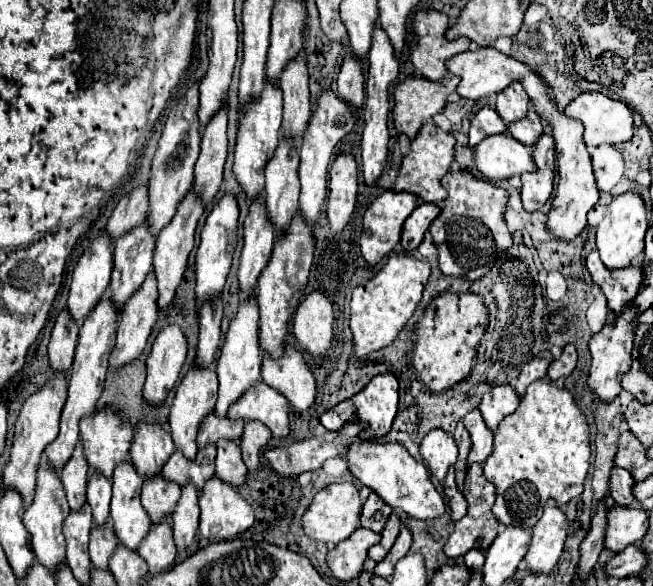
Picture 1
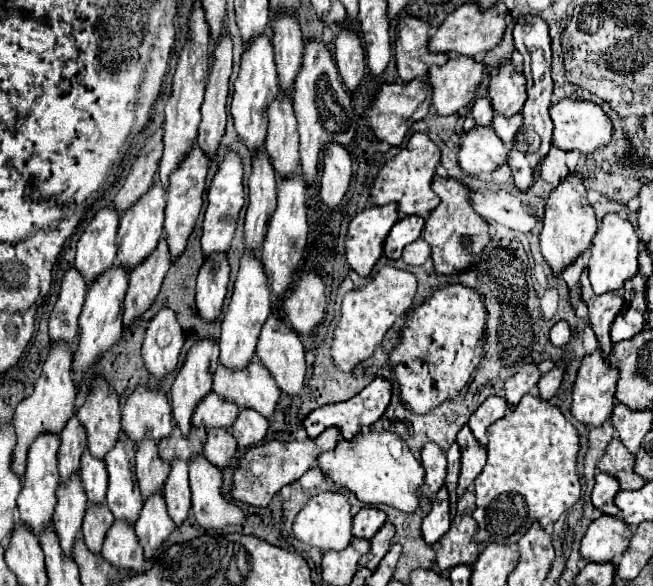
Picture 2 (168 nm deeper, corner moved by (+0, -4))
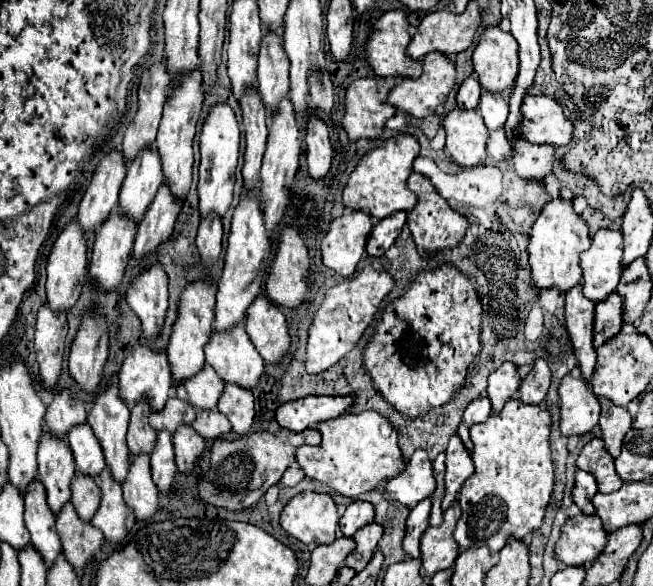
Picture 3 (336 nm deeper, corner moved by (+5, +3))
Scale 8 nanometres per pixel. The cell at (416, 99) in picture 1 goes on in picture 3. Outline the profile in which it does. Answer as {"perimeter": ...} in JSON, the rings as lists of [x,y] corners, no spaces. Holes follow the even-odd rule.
{"perimeter":[[[365,77],[365,79],[357,79],[347,87],[347,97],[345,97],[345,117],[343,117],[343,127],[349,135],[351,141],[357,141],[361,137],[367,139],[379,139],[385,131],[385,123],[387,119],[391,119],[397,109],[387,103],[387,95],[389,91],[395,87],[395,79],[387,79],[387,77]]]}

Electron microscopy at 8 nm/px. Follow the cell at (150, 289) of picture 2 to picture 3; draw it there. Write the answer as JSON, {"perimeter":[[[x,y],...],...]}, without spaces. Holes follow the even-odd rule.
{"perimeter":[[[165,185],[159,187],[155,201],[147,209],[143,221],[137,225],[137,235],[133,245],[135,259],[143,259],[155,253],[161,243],[169,241],[179,211],[181,211],[181,205],[171,197],[169,189]]]}

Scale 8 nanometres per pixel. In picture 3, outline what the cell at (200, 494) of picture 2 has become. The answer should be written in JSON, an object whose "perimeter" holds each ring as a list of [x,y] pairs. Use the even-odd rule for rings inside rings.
{"perimeter":[[[181,425],[173,435],[173,447],[179,473],[195,473],[197,461],[205,451],[205,439],[199,433],[195,433],[193,427]]]}

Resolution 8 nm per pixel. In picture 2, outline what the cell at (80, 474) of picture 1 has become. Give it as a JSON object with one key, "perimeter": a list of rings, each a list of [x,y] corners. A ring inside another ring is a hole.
{"perimeter":[[[74,414],[64,430],[60,432],[60,448],[58,448],[58,470],[62,478],[72,476],[80,468],[80,454],[86,448],[86,430]]]}

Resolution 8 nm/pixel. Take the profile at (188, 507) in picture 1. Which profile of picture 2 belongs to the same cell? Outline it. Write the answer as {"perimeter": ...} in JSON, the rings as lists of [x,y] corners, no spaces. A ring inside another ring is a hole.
{"perimeter":[[[180,458],[172,460],[170,474],[164,482],[164,500],[168,504],[168,514],[176,526],[180,526],[190,512],[190,488],[188,488],[188,464]]]}

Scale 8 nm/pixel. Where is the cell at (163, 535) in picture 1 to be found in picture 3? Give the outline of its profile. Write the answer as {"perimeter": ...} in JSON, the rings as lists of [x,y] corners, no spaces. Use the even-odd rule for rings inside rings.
{"perimeter":[[[149,455],[131,457],[127,481],[123,483],[123,497],[127,507],[133,509],[137,521],[145,521],[159,509],[159,489],[151,479]]]}

